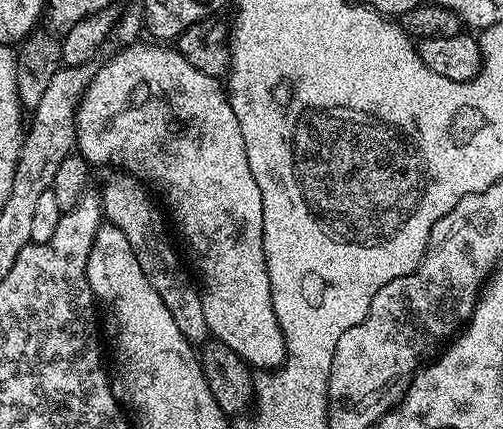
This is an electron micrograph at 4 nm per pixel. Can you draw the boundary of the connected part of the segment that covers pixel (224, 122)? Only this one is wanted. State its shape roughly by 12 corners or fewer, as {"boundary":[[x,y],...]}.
{"boundary":[[139,40],[76,150],[174,217],[206,329],[286,361],[264,208],[223,83]]}

